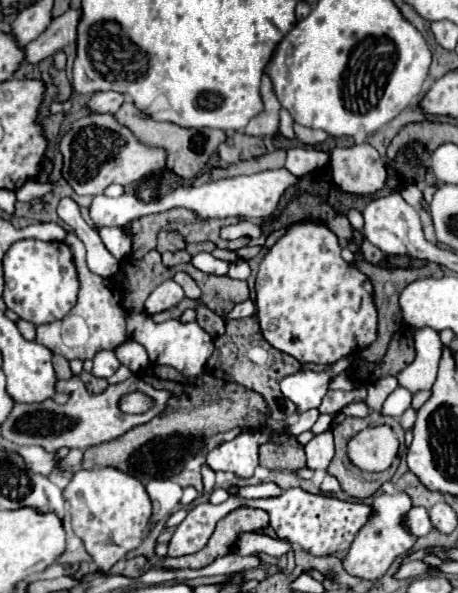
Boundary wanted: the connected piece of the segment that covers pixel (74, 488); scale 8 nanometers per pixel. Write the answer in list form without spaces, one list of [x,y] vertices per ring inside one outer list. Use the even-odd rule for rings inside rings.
[[[114,467],[80,469],[74,471],[62,495],[70,507],[70,525],[82,539],[100,573],[108,575],[114,563],[122,561],[128,551],[140,545],[142,533],[152,515],[152,505],[144,485],[136,477]]]

